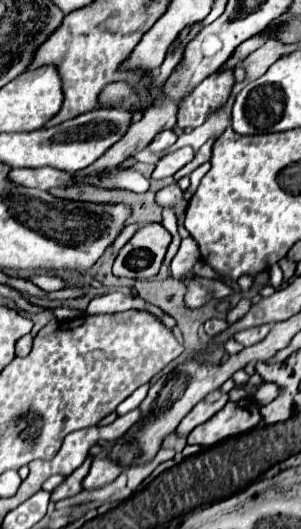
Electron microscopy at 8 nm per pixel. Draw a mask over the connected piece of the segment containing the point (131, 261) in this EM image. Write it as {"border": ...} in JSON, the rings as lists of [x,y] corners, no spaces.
{"border":[[[162,224],[142,226],[118,252],[112,272],[124,278],[152,278],[158,274],[172,236]]]}

